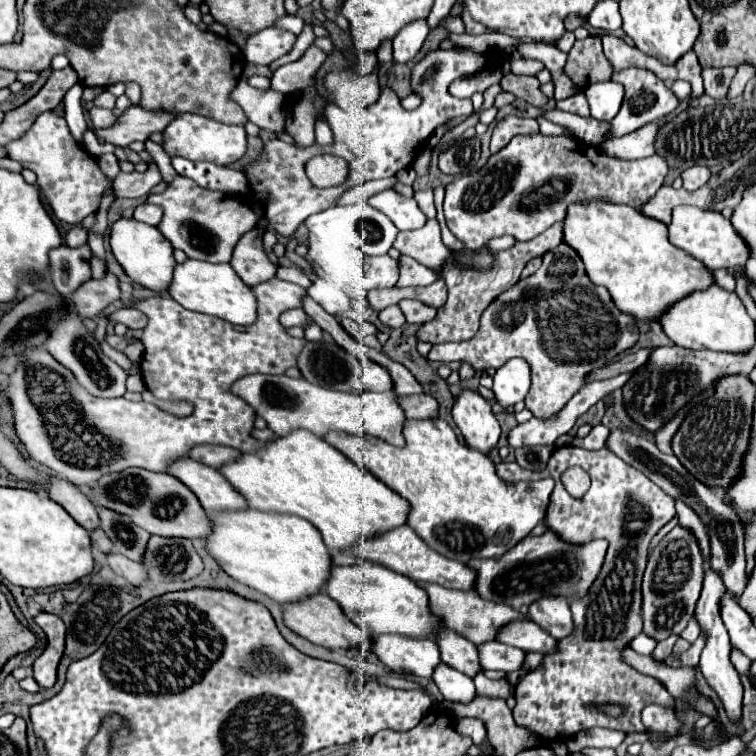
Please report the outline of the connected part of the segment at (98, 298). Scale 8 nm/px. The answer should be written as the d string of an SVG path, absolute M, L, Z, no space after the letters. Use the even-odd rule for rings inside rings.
M106 272L106 276L100 280L94 280L94 278L86 280L70 296L70 300L74 300L78 312L86 318L94 318L110 302L116 302L118 298L120 298L120 280L110 272Z

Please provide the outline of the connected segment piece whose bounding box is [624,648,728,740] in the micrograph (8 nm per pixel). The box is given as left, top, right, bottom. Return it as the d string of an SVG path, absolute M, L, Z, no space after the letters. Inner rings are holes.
M632 648L624 650L624 660L632 668L636 668L638 672L658 678L668 688L668 692L676 700L680 700L682 704L694 708L702 716L710 716L714 720L714 724L716 724L716 732L714 732L716 738L724 740L728 736L726 728L724 728L724 724L722 724L722 720L718 716L716 704L708 696L704 696L702 692L696 690L696 668L692 668L692 666L672 668L672 666L660 662L660 660L654 660L652 656L636 654Z

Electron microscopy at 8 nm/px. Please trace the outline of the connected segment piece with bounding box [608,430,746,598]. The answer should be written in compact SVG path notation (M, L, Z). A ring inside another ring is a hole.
M612 430L608 436L608 446L612 448L612 452L616 452L616 456L620 456L622 460L626 460L630 466L642 470L656 486L660 486L668 496L676 498L676 512L680 516L682 526L690 528L694 532L694 536L698 536L698 542L702 544L702 554L708 558L708 550L710 550L710 566L718 572L722 572L722 580L728 588L728 592L734 592L736 598L742 594L742 588L746 586L746 576L744 576L744 568L746 568L746 558L744 558L744 530L742 530L742 520L734 508L734 504L730 504L730 500L726 500L726 492L720 486L708 486L702 484L700 480L696 480L684 466L682 462L674 456L674 454L664 454L658 450L658 446L652 440L646 440L642 436L634 436L630 432L622 432L622 430ZM690 506L698 516L694 516L694 512L690 512ZM706 530L708 530L708 538L710 544L706 540Z

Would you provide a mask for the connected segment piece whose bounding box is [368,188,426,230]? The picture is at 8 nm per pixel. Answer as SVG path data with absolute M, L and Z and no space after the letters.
M394 188L374 194L368 202L376 210L384 212L400 230L414 230L426 222L426 216L420 212L416 200L398 194Z

